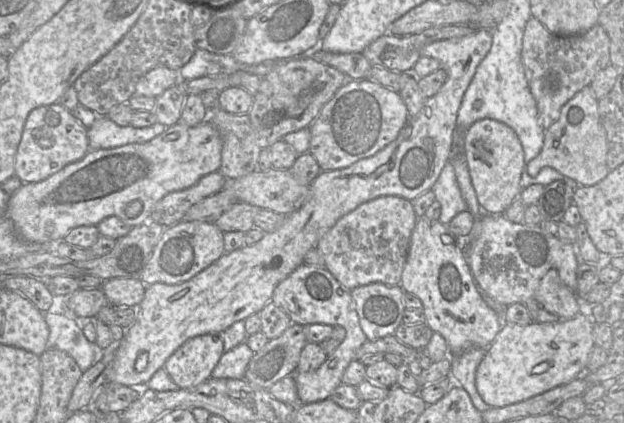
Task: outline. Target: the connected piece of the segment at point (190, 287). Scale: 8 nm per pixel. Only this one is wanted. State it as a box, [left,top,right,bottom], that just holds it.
[109,29,492,394]

